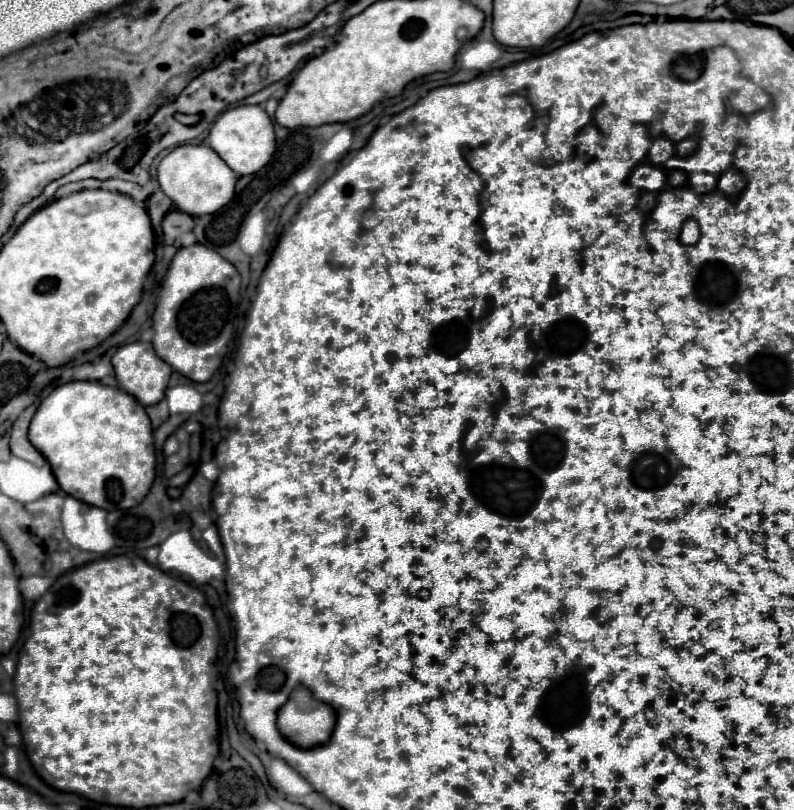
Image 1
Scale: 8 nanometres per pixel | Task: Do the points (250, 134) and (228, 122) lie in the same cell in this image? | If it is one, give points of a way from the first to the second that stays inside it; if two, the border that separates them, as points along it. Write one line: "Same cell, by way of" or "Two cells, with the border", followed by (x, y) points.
Same cell, by way of (239, 127)

